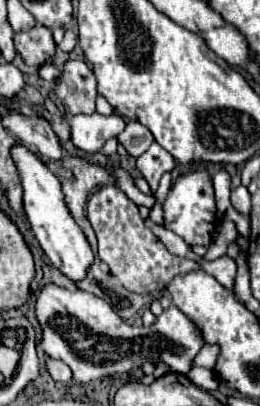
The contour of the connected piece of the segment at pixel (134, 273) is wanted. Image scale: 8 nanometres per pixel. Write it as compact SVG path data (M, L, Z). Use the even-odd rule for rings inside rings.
M114 184L102 186L88 198L86 216L98 238L98 256L104 264L108 264L110 274L116 276L122 286L130 292L156 296L166 290L168 282L176 274L186 274L190 270L198 270L198 262L174 256L166 250L166 246L146 228L144 218L138 214L136 204Z

